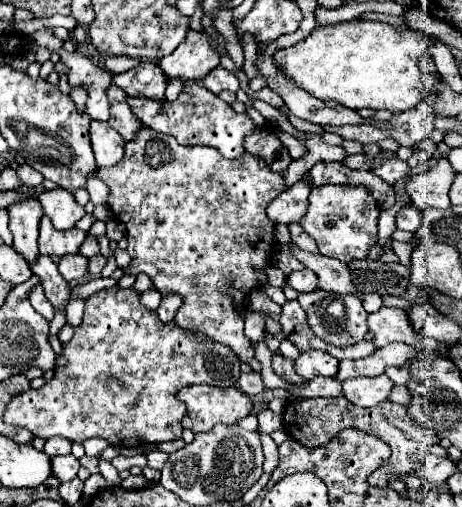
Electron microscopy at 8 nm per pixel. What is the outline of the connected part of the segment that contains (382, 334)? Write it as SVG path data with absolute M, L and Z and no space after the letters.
M381 307L377 313L371 313L369 319L369 331L375 335L373 343L377 347L385 347L395 341L403 341L417 351L427 351L427 353L437 353L437 341L429 337L421 337L415 333L415 329L409 323L409 317L403 309L393 309L393 307Z

